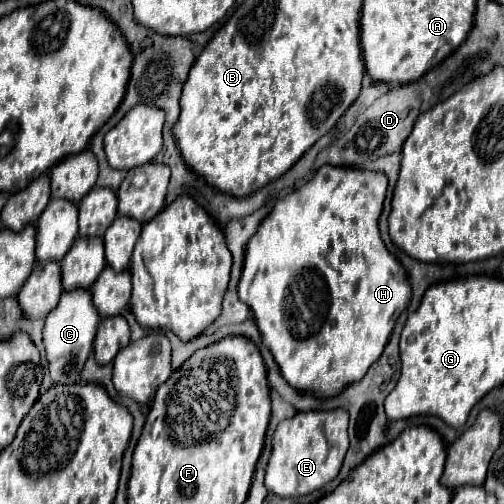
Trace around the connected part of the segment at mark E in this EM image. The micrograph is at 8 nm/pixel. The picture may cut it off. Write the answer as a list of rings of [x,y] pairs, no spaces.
[[[345,409],[305,411],[281,421],[273,435],[273,453],[265,473],[265,487],[277,497],[303,497],[333,481],[349,447],[349,413]]]

